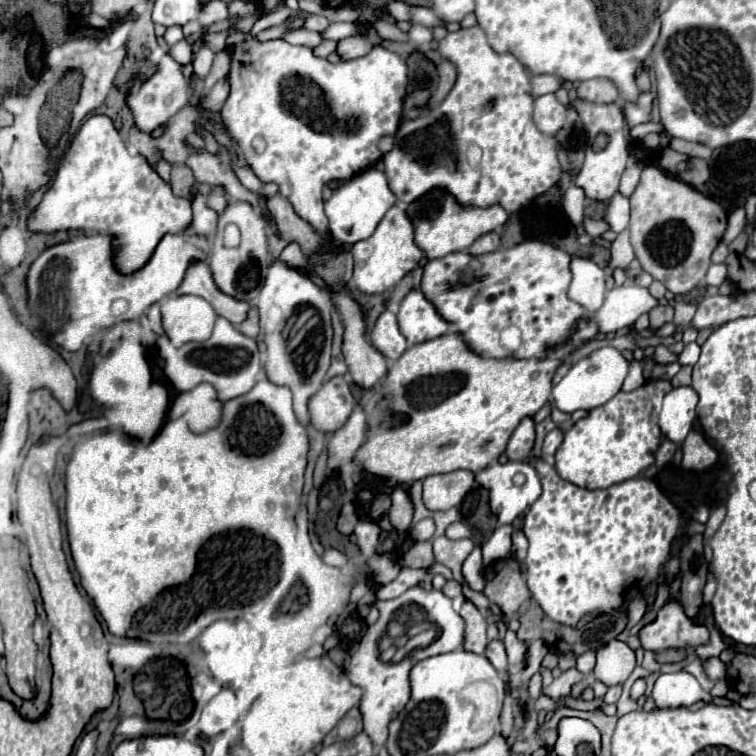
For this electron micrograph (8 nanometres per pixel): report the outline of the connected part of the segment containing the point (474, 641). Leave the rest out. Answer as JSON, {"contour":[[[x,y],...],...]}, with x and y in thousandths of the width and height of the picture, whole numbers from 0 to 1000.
{"contour":[[[619,794],[608,804],[608,815],[616,823],[616,849],[614,849],[614,857],[622,860],[622,862],[627,862],[627,865],[638,865],[643,860],[643,854],[646,854],[640,815]]]}

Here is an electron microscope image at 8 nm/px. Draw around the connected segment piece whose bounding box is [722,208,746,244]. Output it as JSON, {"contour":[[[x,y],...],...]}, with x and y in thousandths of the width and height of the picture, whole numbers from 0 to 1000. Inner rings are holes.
{"contour":[[[974,275],[963,288],[963,304],[960,304],[955,320],[966,323],[984,304],[984,296],[987,296],[987,280],[984,280],[984,275]]]}

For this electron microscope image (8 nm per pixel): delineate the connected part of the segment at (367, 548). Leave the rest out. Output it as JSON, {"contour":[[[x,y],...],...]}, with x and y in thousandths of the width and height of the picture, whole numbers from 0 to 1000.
{"contour":[[[479,690],[479,693],[474,693],[474,698],[471,698],[471,712],[474,712],[474,722],[476,722],[476,728],[479,728],[479,733],[484,735],[484,738],[489,738],[489,735],[495,735],[497,730],[495,730],[495,714],[500,712],[500,704],[503,704],[505,698],[500,698],[500,696],[495,696],[495,690]]]}

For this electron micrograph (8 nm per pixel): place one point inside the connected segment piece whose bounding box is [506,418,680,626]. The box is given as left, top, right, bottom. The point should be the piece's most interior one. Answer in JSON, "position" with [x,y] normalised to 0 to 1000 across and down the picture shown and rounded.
{"position":[780,729]}

